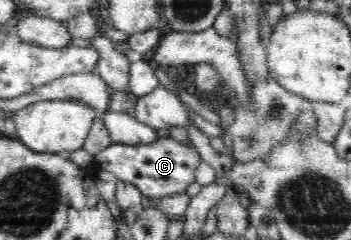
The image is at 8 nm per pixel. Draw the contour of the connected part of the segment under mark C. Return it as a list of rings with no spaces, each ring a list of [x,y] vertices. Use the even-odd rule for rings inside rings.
[[[161,136],[147,144],[129,145],[111,143],[94,155],[101,169],[113,172],[119,181],[134,184],[147,198],[185,193],[187,186],[195,181],[195,170],[202,161],[197,148],[185,145],[173,137]]]

